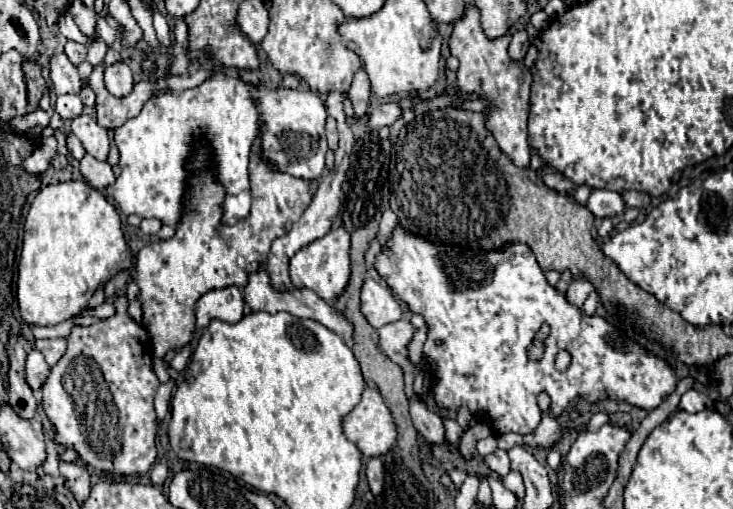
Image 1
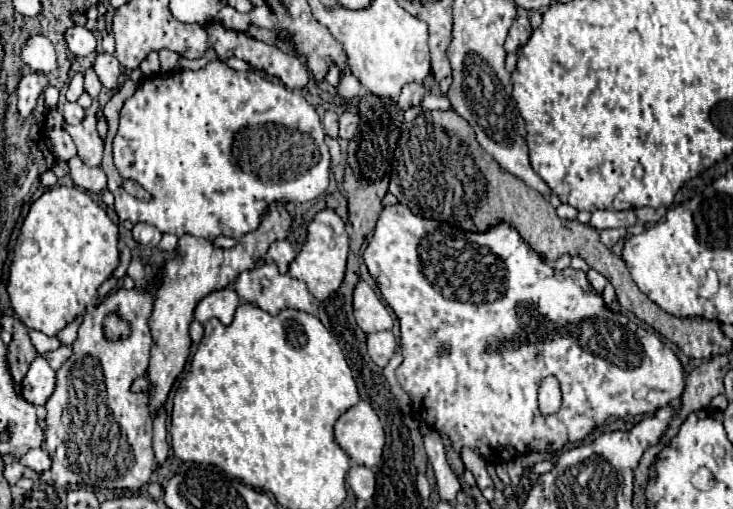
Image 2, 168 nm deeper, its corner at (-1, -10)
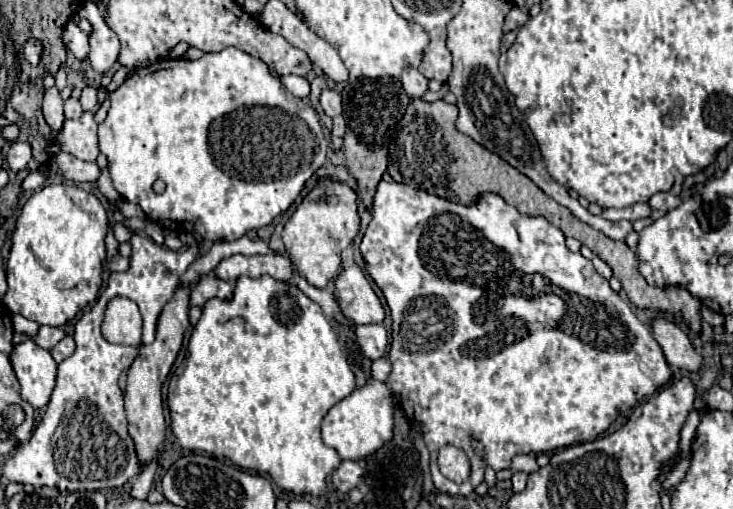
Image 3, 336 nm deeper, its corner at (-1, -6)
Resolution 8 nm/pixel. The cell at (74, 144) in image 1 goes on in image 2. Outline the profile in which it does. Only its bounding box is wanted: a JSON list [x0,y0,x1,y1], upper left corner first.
[46,129,78,161]

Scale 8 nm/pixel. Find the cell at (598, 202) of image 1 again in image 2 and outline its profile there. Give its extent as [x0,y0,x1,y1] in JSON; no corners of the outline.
[590,211,636,231]

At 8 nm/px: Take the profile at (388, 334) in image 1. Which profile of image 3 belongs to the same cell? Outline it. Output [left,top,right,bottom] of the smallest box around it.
[340,319,388,359]

